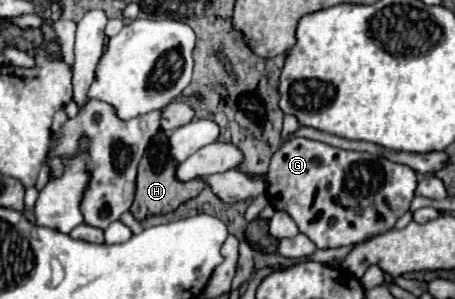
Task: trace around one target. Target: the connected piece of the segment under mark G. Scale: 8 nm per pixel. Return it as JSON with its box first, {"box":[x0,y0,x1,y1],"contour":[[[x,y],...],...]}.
{"box":[266,137,416,249],"contour":[[[292,137],[282,143],[282,147],[272,155],[268,173],[266,173],[266,193],[270,205],[276,211],[288,213],[300,233],[308,235],[318,249],[356,245],[368,237],[390,231],[396,221],[410,209],[410,201],[416,189],[416,173],[400,163],[392,163],[386,157],[336,149],[324,145],[322,141],[308,141],[306,137]]]}

